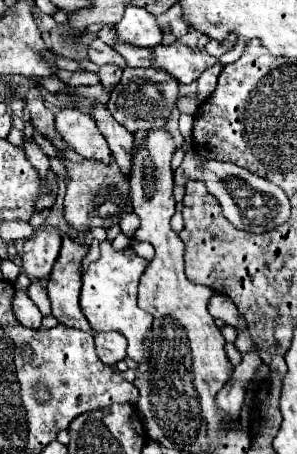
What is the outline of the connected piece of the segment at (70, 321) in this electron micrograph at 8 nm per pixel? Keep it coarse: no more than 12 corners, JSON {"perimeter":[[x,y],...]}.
{"perimeter":[[62,239],[48,279],[52,315],[92,333],[80,305],[90,247]]}

